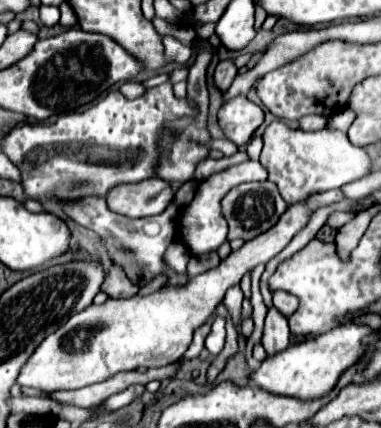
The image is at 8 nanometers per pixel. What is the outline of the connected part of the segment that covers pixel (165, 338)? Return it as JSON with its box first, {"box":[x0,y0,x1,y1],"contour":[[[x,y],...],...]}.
{"box":[16,200,308,392],"contour":[[[306,200],[292,204],[268,232],[248,240],[240,250],[230,252],[230,256],[216,268],[190,278],[188,284],[176,288],[164,286],[154,294],[136,294],[128,300],[108,298],[100,306],[92,304],[84,312],[74,314],[34,350],[28,362],[20,368],[20,376],[16,378],[18,384],[44,392],[74,390],[102,382],[124,370],[136,370],[142,366],[160,368],[182,358],[192,342],[194,330],[212,318],[218,304],[224,300],[226,290],[240,284],[246,272],[252,272],[258,264],[266,264],[280,254],[308,218]]]}

